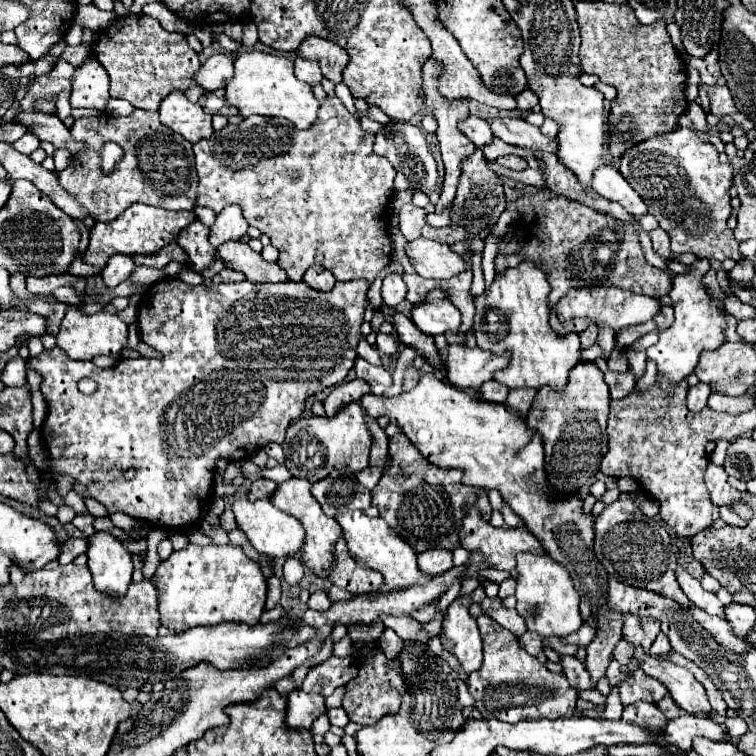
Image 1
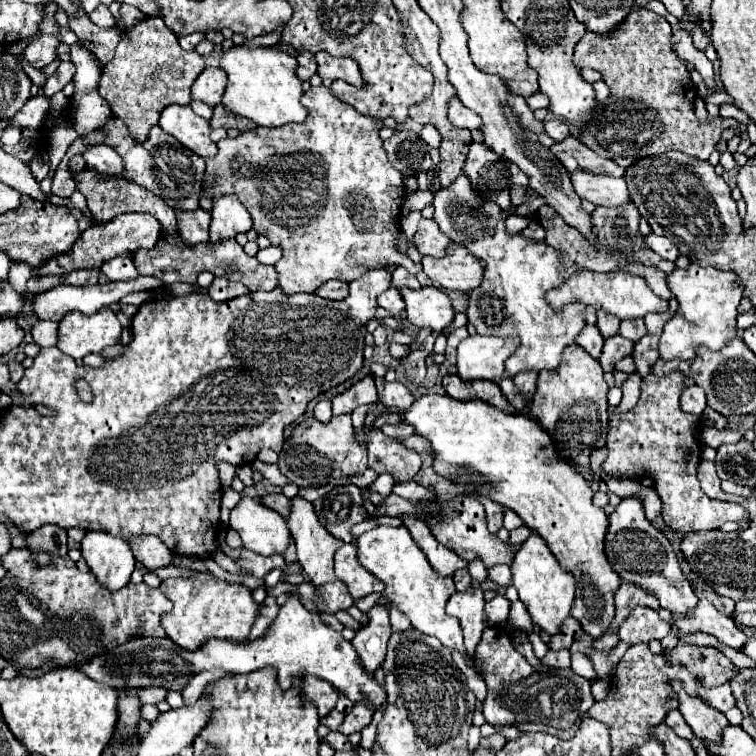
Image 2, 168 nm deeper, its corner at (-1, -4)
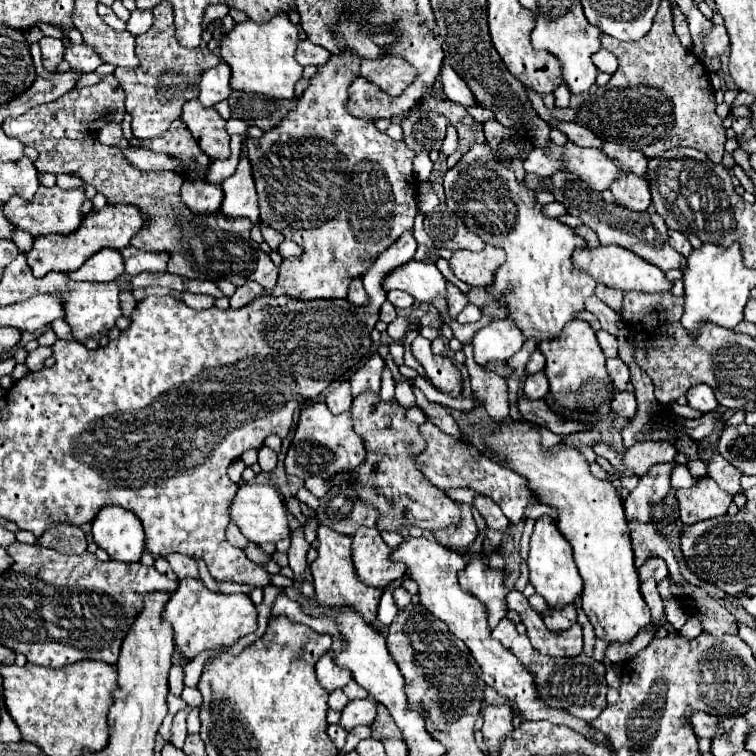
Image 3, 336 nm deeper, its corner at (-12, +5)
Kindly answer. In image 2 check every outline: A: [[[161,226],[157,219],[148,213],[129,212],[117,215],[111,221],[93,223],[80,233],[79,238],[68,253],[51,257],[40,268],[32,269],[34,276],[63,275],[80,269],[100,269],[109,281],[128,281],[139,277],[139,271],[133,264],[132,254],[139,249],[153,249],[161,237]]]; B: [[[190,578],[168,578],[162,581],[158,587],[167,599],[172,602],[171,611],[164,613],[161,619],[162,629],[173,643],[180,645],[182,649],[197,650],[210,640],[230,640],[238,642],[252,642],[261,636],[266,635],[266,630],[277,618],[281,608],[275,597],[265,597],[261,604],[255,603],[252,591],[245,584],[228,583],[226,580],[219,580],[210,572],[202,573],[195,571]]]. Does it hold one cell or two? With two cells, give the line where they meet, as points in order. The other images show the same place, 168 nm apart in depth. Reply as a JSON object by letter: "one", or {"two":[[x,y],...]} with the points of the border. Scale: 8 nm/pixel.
{"A":{"two":[[131,255],[119,254],[113,256],[100,268]]},"B":{"two":[[259,604],[252,627],[245,639],[246,641]]}}

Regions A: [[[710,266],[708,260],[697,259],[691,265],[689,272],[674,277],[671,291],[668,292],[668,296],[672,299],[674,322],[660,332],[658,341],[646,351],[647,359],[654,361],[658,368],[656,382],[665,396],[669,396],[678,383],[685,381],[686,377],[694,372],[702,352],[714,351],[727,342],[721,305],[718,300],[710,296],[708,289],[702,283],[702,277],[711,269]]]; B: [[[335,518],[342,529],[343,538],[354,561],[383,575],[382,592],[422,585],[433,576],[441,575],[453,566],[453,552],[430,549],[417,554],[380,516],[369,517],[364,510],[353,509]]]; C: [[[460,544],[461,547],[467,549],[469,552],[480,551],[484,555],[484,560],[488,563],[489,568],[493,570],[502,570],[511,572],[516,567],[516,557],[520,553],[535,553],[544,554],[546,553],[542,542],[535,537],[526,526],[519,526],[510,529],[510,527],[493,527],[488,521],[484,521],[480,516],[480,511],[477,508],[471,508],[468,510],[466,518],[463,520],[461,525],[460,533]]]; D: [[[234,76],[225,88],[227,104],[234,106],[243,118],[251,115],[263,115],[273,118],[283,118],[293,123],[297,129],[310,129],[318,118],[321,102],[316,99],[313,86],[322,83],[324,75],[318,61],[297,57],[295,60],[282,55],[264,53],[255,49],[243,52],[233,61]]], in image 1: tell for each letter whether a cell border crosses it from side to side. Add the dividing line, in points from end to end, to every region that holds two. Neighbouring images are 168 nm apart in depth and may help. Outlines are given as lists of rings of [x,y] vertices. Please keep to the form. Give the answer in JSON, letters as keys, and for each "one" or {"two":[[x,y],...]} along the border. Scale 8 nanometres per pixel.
{"A":"one","B":{"two":[[417,554],[417,566],[423,572],[433,575]]},"C":"one","D":{"two":[[295,60],[294,75],[312,86]]}}

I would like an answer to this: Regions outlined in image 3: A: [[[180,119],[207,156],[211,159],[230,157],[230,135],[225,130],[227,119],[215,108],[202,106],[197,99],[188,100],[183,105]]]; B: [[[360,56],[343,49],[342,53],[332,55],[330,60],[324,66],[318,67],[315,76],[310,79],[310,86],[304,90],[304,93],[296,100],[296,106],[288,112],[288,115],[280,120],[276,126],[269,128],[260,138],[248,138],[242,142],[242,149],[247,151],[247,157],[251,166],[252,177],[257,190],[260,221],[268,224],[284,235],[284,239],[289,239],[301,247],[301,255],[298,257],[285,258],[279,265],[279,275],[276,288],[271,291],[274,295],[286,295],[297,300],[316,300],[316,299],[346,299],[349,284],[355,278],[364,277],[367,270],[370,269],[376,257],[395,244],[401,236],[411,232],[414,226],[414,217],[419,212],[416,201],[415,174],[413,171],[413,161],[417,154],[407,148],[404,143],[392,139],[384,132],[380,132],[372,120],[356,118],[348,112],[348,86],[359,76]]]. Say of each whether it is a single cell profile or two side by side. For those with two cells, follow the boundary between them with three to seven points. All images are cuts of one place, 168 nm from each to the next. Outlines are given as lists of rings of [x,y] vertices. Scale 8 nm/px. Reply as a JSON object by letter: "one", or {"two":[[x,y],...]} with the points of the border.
{"A":"one","B":"one"}

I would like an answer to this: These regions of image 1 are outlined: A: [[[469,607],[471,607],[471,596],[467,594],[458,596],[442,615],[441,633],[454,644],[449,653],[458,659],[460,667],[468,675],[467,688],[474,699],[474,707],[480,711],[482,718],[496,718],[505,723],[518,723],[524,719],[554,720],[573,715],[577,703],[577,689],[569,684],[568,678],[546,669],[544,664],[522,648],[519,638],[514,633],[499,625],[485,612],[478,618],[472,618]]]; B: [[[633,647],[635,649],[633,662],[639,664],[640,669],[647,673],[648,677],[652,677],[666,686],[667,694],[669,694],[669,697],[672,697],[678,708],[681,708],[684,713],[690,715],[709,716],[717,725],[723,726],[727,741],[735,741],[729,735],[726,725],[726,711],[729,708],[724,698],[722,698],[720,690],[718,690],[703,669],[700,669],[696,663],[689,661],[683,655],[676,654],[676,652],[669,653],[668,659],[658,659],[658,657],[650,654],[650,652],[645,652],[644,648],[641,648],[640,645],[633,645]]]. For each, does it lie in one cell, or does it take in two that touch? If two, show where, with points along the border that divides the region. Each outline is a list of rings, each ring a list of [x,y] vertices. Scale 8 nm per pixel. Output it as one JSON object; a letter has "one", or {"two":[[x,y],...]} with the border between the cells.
{"A":{"two":[[476,618],[476,626],[482,642],[482,662],[479,668],[468,676]]},"B":{"two":[[668,660],[689,670],[702,685],[710,705],[709,715]]}}

